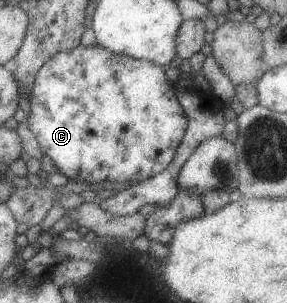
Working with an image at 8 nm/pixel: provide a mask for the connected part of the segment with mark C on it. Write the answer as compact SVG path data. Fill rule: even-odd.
M79 44L77 47L69 49L69 51L59 52L53 57L49 57L37 71L33 85L29 89L28 99L29 112L26 113L25 122L29 131L35 136L44 156L49 157L57 168L57 172L67 177L67 179L87 184L99 183L100 181L140 182L145 178L149 179L161 173L173 159L176 147L179 145L187 125L187 118L175 95L174 83L171 83L165 76L165 67L157 65L153 61L143 61L111 53L107 49L103 49L101 45Z

